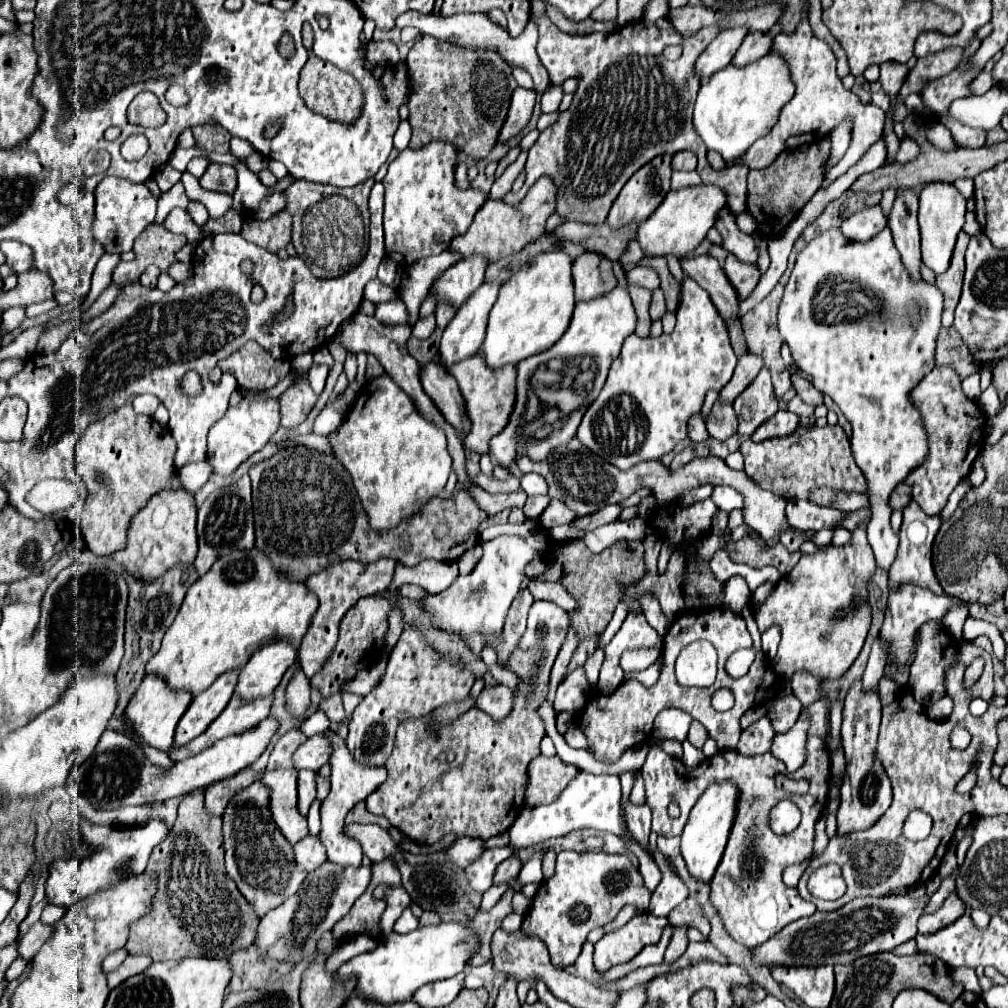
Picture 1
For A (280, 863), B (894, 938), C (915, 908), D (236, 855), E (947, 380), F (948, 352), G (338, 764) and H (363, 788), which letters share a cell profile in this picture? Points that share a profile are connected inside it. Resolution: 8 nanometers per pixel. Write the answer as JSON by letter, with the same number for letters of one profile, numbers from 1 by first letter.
{"A":1,"B":2,"C":2,"D":1,"E":3,"F":4,"G":5,"H":5}

